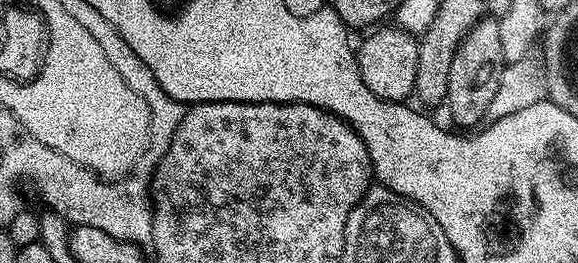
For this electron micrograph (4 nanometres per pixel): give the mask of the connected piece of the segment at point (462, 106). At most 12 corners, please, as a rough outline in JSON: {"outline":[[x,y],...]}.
{"outline":[[494,16],[456,48],[444,106],[477,127],[499,87],[504,59]]}

